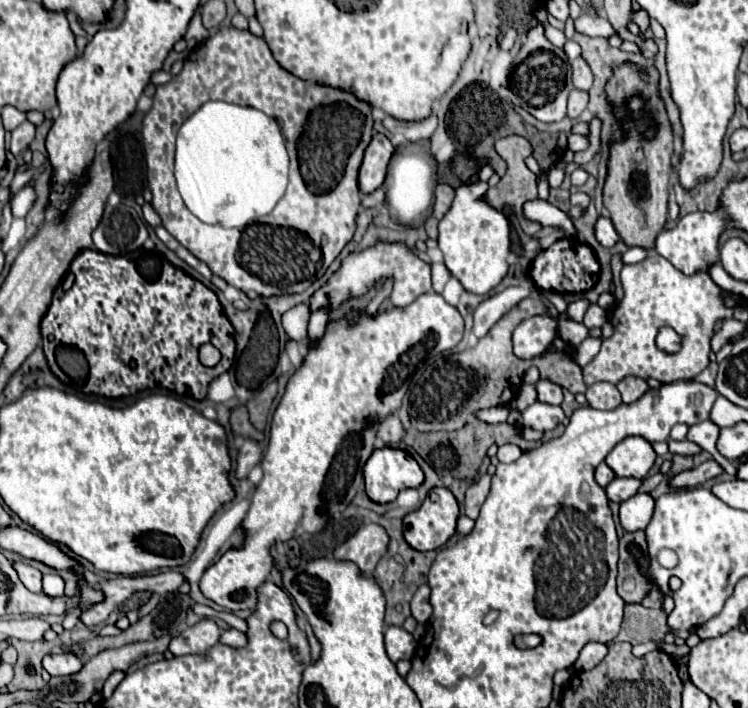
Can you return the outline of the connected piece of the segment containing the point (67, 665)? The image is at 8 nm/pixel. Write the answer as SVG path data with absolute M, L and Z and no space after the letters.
M48 654L44 656L44 668L50 672L50 676L70 676L80 672L84 666L84 660L76 654Z

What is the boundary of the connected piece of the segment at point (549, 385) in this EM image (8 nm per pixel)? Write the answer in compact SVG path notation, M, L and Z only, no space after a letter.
M538 380L536 382L536 392L538 392L538 400L546 402L546 404L560 404L562 402L562 388L550 380Z

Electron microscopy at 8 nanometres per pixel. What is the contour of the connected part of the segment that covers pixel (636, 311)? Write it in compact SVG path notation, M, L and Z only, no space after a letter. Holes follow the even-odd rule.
M652 250L644 262L622 268L622 288L624 298L610 312L614 334L602 338L600 352L582 368L584 382L588 386L602 380L618 384L626 376L674 382L698 376L708 366L710 338L714 336L716 322L732 316L732 308L722 306L720 288L712 282L708 272L684 276L670 260ZM662 326L672 326L682 336L678 354L664 354L656 348L654 338Z

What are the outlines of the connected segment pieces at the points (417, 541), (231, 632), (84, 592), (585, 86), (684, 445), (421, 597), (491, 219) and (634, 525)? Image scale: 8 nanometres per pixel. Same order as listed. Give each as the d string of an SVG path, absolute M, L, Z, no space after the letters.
M432 488L422 506L404 516L404 538L416 550L436 550L456 532L458 502L448 488Z
M228 628L228 630L222 630L220 634L220 642L226 644L226 646L232 646L232 648L242 648L246 646L246 634L244 632L238 632L234 628Z
M80 582L80 596L82 596L82 606L90 606L90 604L96 604L96 602L100 602L100 600L104 600L104 596L102 596L102 592L98 592L98 590L92 590L86 582Z
M576 58L572 62L572 82L576 88L580 90L590 90L592 86L592 72L590 72L590 66L582 60L582 58Z
M668 440L668 450L672 454L682 454L682 456L694 456L700 452L700 446L696 446L694 442L676 442L676 440Z
M424 584L424 586L420 586L420 588L416 590L416 594L414 594L412 602L410 602L412 616L414 616L418 622L422 622L422 624L424 624L424 622L430 618L430 614L432 614L432 606L430 606L430 602L428 602L428 596L430 596L430 588L428 588L428 584Z
M486 182L462 184L456 190L456 198L450 210L438 224L438 248L444 254L444 264L452 276L458 278L462 286L474 294L488 294L504 280L508 272L510 222L502 210L492 208L492 204L484 200L486 190Z
M636 494L634 500L620 504L620 526L626 532L645 530L652 518L652 498L648 494Z

